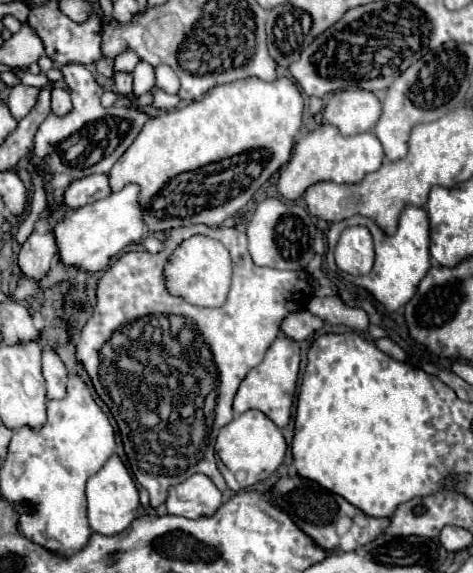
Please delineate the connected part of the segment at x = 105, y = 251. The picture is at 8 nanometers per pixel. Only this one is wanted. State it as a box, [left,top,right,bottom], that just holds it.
[53,184,145,272]

